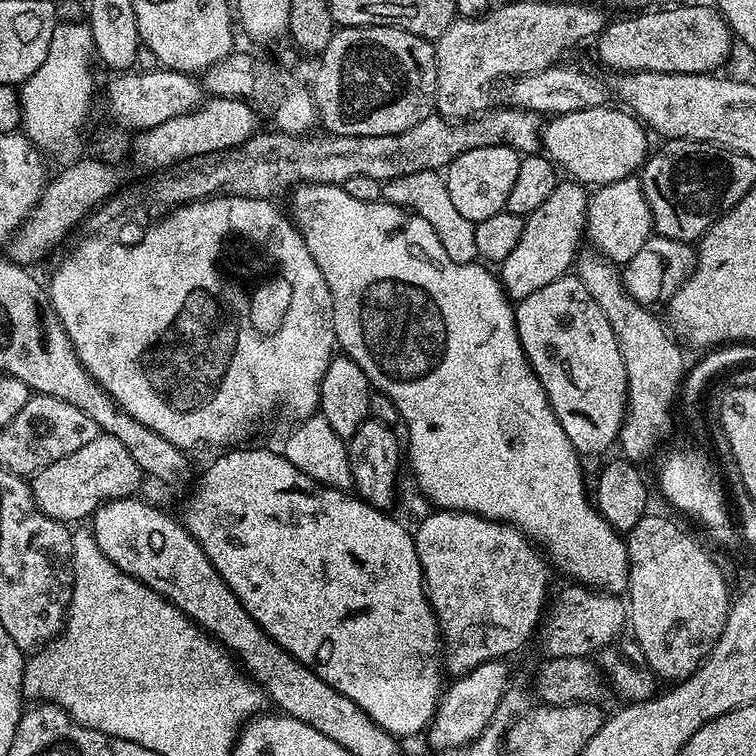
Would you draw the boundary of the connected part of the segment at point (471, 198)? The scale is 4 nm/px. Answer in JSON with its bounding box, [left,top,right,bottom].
[444,144,521,222]

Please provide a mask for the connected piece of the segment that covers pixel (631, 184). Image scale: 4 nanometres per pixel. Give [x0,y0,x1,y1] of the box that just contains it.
[587,174,654,266]

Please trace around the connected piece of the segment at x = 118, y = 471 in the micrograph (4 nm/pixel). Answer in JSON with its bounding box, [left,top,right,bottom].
[31,436,142,522]

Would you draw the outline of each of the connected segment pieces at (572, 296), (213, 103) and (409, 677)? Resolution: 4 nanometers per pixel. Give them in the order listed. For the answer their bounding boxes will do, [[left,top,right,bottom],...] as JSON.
[[514,274,628,457],[130,96,257,170],[182,448,446,738]]

